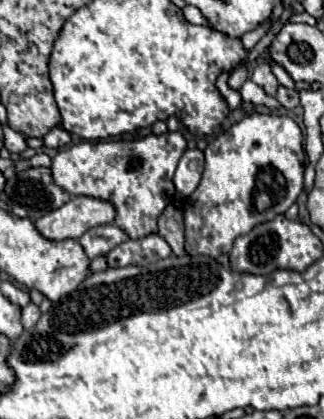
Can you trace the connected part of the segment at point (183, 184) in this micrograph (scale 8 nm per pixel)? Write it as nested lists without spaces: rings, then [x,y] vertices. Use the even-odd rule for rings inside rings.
[[[193,148],[193,150],[187,150],[181,160],[179,160],[179,166],[175,170],[175,190],[177,190],[177,196],[181,198],[187,198],[201,182],[201,170],[203,170],[203,152],[199,148]]]

